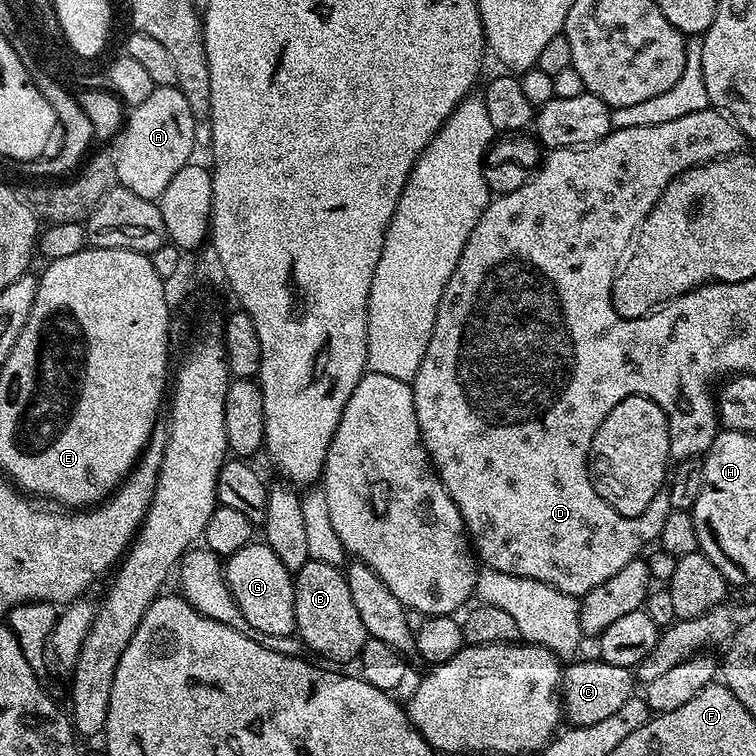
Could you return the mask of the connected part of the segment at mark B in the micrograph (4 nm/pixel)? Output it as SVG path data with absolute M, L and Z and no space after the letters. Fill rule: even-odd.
M308 559L300 570L294 573L294 614L296 632L304 639L304 644L312 652L321 656L321 661L336 666L348 664L357 659L362 646L370 639L362 617L354 607L350 586L346 586L344 572L339 567ZM328 660L333 660L328 661Z

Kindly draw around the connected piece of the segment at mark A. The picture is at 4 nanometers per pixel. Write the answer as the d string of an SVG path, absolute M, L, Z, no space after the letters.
M173 86L171 88L156 87L136 108L127 113L123 129L118 137L118 147L116 148L116 178L119 187L126 190L134 190L138 198L159 201L162 190L170 183L170 178L182 170L193 159L192 151L196 148L196 120L197 113L190 110L190 102L181 94L180 89Z

